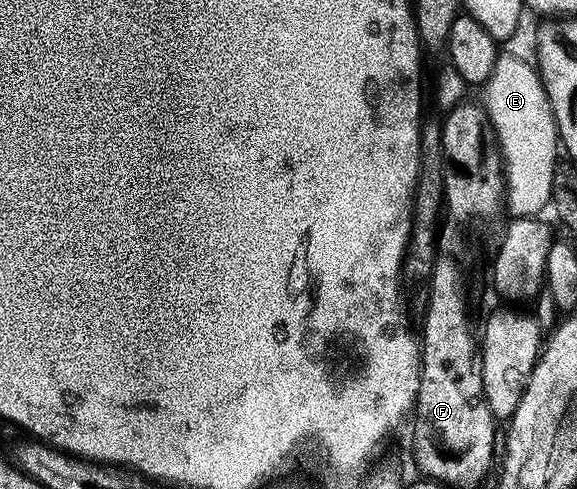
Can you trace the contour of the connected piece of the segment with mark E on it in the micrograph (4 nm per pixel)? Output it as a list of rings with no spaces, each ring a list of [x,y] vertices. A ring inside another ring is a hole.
[[[500,52],[493,63],[493,71],[481,86],[483,92],[481,108],[485,114],[486,124],[490,132],[491,129],[495,132],[495,141],[499,144],[497,153],[501,158],[501,172],[505,182],[505,209],[511,212],[509,214],[512,218],[538,218],[542,214],[542,209],[548,208],[553,171],[557,164],[555,149],[557,153],[559,133],[555,129],[555,116],[538,72],[533,68],[532,62],[527,61],[522,61],[515,53]]]

